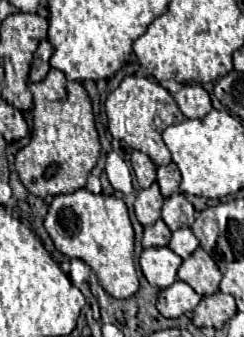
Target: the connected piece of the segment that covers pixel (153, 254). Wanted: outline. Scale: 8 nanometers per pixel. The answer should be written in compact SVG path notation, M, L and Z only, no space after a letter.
M146 248L140 256L140 268L146 280L156 288L168 288L176 280L176 270L182 258L170 248Z

